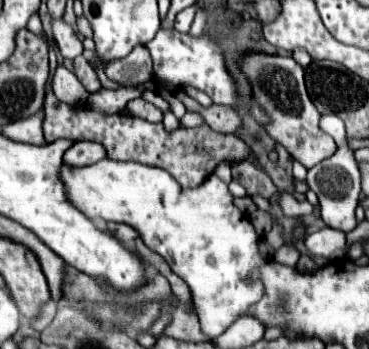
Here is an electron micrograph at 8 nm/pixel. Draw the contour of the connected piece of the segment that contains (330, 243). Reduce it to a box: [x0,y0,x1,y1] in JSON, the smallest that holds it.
[307,226,347,262]

